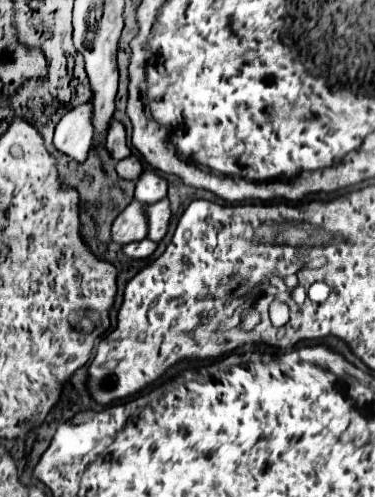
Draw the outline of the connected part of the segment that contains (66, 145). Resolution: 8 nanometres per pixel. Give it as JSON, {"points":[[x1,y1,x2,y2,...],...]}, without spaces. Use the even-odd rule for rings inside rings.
{"points":[[87,101,67,111,55,127,53,145,67,157,83,163,93,143,93,103]]}

